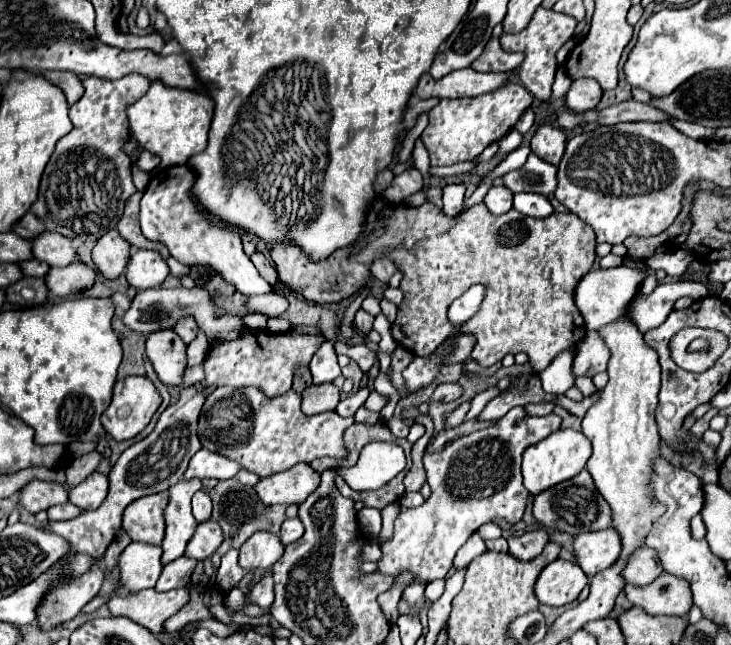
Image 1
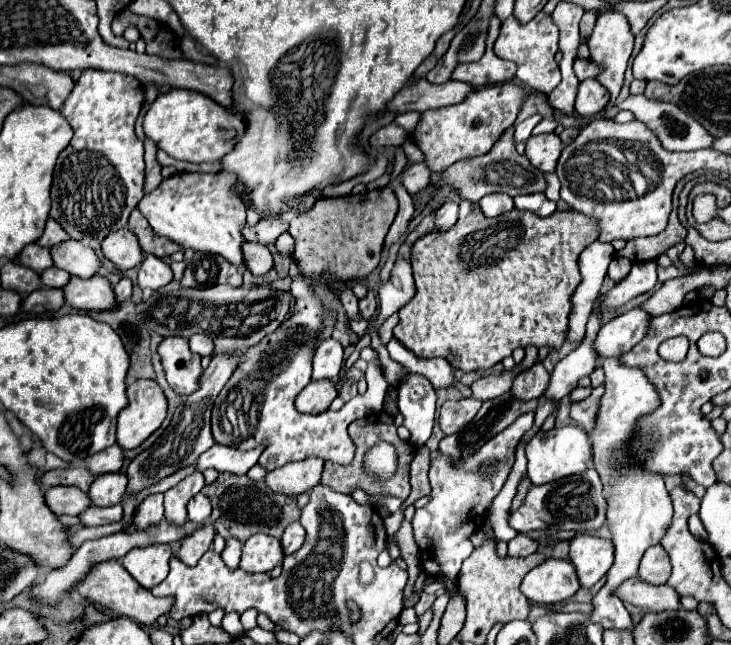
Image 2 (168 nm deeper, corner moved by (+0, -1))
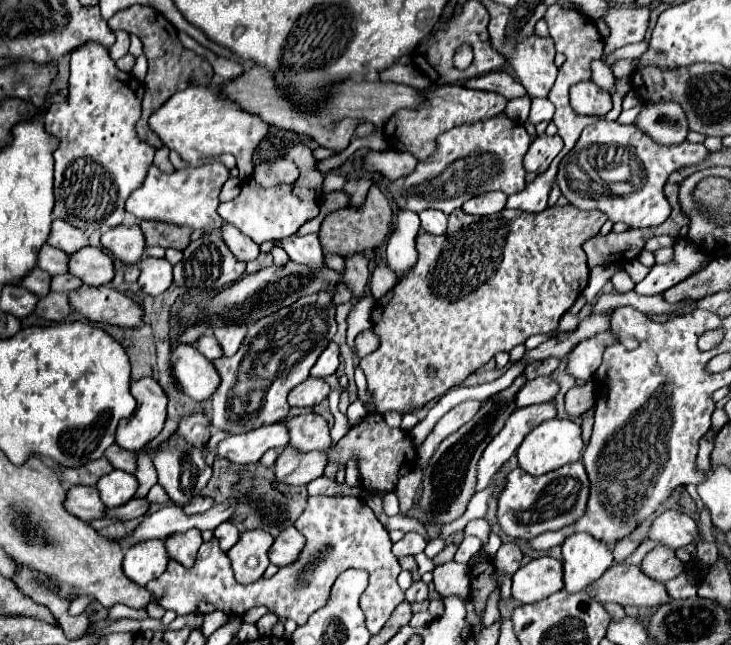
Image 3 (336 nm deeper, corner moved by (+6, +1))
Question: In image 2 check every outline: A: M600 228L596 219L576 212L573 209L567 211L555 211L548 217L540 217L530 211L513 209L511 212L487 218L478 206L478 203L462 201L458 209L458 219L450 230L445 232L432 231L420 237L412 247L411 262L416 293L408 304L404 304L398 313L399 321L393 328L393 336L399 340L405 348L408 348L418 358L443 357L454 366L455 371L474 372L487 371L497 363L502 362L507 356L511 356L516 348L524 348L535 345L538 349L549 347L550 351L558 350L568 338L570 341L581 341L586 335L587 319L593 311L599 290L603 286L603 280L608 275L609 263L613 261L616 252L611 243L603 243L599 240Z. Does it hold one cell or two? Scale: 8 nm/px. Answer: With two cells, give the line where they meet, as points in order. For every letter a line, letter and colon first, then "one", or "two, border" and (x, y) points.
A: two, border (598, 239), (578, 256), (581, 279), (570, 298), (567, 337)

